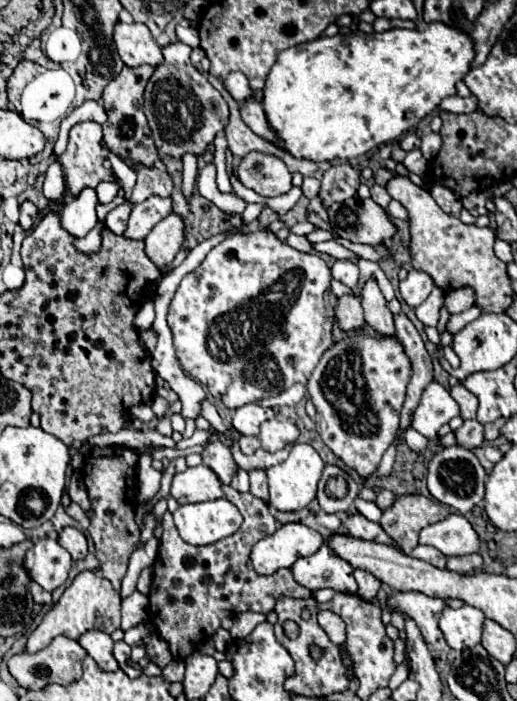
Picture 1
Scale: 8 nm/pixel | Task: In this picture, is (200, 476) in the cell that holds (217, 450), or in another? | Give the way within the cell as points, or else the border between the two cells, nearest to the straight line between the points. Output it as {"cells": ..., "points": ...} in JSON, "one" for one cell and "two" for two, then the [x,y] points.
{"cells":"two","points":[[201,463],[208,466],[223,485]]}

